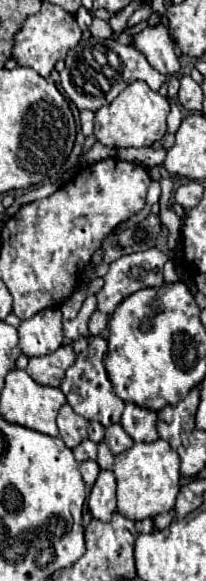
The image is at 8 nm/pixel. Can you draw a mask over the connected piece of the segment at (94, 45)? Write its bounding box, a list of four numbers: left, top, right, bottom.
[61,40,165,110]

